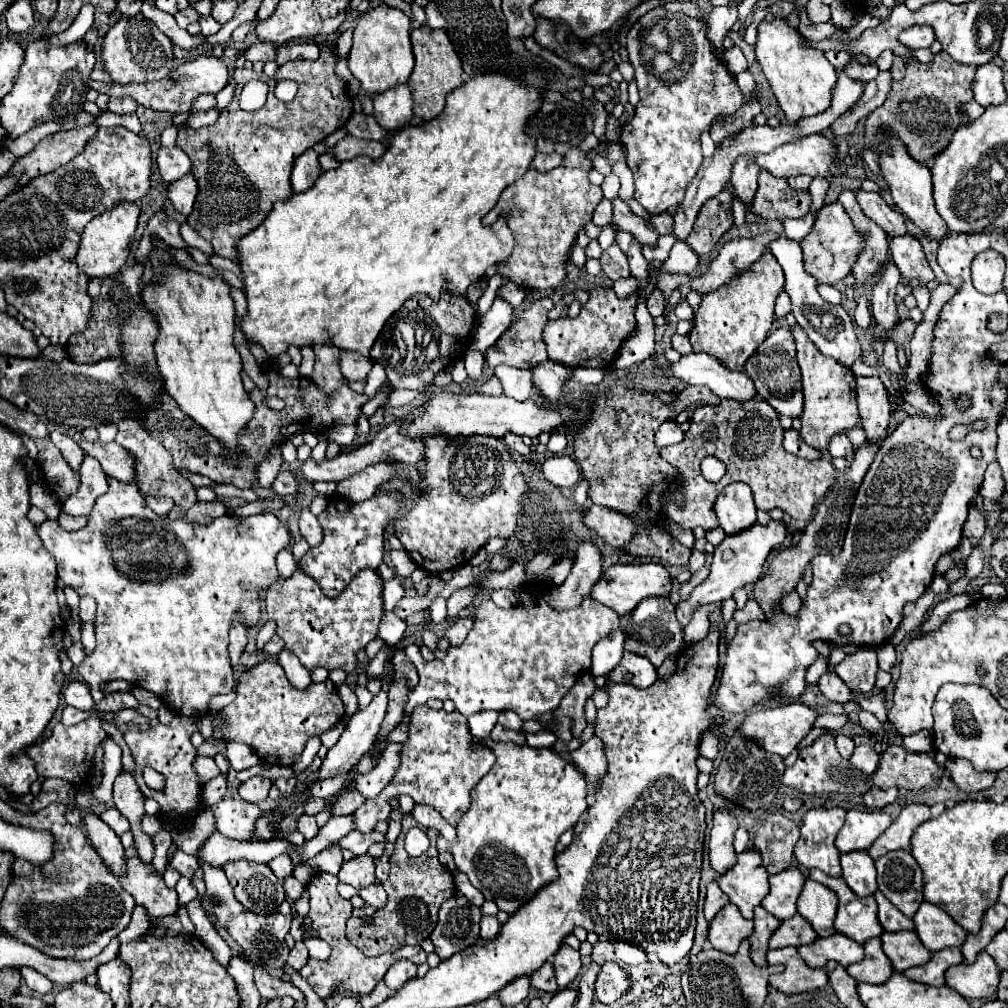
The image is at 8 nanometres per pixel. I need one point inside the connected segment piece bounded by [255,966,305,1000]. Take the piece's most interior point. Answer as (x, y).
(269, 987)

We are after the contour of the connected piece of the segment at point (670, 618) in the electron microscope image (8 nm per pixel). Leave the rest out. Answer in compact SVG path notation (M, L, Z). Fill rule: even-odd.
M645 598L645 602L641 602L641 606L637 606L637 610L633 612L631 622L625 626L625 632L627 632L625 648L629 652L649 658L655 666L661 666L665 658L679 654L681 646L685 644L681 624L675 618L675 606L671 604L669 598Z

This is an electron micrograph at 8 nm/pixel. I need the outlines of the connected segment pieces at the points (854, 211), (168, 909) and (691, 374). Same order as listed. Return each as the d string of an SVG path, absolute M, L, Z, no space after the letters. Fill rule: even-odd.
M841 192L839 194L839 202L845 206L847 214L853 218L853 224L857 226L857 230L867 232L869 242L865 246L865 250L861 252L861 258L857 258L857 266L853 268L853 276L857 284L869 282L871 276L883 266L883 262L887 260L887 234L883 232L883 228L879 228L873 220L869 220L861 208L857 206L857 200L853 198L853 192Z
M139 856L127 858L127 876L119 878L121 886L147 908L151 920L177 912L177 892L167 888L163 878L151 864L143 864Z
M691 352L679 362L671 364L673 376L685 380L693 386L707 386L721 398L731 400L749 400L757 396L755 386L747 374L725 368L717 358L711 358L705 352Z

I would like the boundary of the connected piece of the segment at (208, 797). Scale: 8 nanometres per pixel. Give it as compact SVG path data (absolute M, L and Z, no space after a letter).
M219 774L209 784L203 786L201 798L205 798L205 804L207 806L213 806L213 804L217 804L225 796L225 792L227 792L227 776L225 774Z

